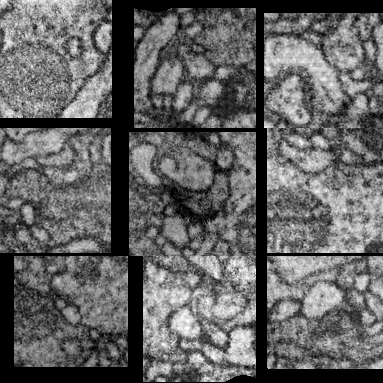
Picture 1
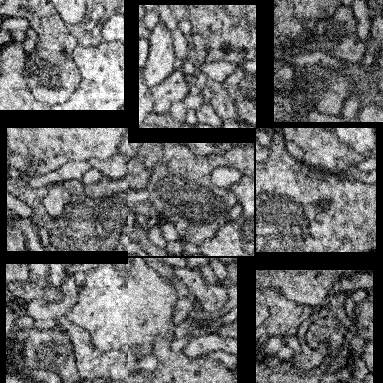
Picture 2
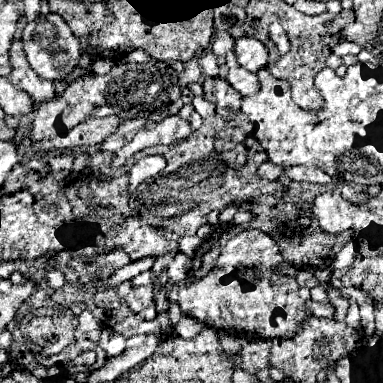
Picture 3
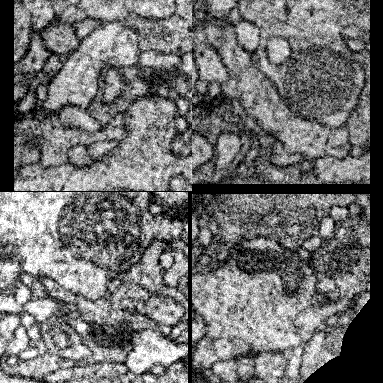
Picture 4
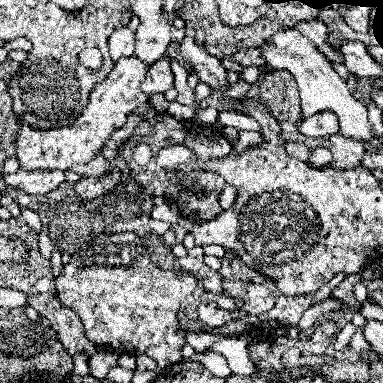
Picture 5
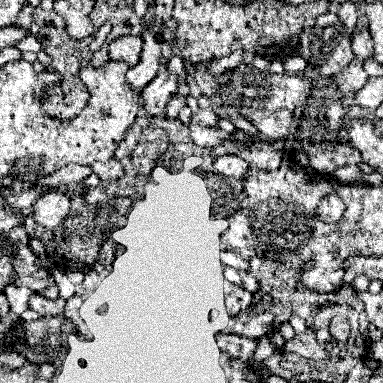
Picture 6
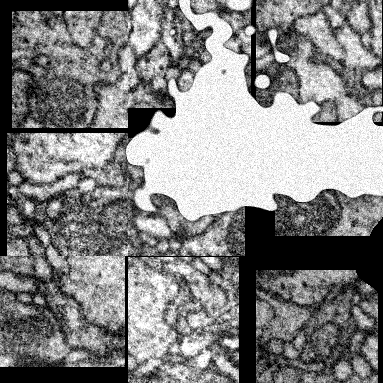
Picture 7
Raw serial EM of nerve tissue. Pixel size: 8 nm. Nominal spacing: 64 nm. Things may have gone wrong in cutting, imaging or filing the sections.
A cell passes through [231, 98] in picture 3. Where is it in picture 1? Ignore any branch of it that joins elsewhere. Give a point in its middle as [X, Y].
[171, 72]

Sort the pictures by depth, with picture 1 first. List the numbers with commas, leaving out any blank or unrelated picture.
1, 4, 5, 7, 2, 6, 3

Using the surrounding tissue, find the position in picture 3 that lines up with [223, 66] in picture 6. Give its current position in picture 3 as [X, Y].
[159, 66]

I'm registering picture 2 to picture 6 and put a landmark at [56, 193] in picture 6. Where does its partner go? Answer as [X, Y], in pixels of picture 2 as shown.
[62, 189]

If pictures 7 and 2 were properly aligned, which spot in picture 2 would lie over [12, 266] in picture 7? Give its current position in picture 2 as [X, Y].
[21, 290]

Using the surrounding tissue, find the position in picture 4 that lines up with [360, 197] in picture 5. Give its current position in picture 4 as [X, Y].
[18, 197]

